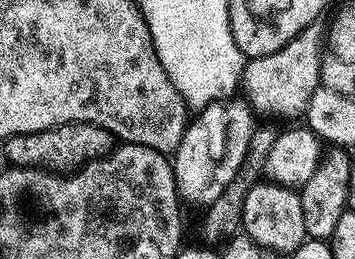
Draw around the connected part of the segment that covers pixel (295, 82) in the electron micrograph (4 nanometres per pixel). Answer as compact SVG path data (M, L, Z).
M324 22L312 23L307 25L307 29L300 31L287 45L283 45L283 49L279 49L267 57L259 57L246 62L243 76L243 91L245 87L245 92L243 93L254 112L260 113L262 111L265 117L271 117L273 113L277 115L297 115L297 117L304 116L307 105L311 101L311 93L315 93L315 89L322 86L321 53L326 34L327 27Z

